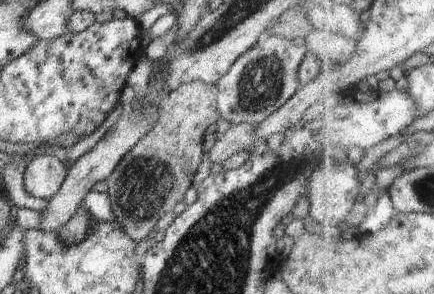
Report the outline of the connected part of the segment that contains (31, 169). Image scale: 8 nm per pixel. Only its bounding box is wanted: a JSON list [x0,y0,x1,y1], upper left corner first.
[24,150,66,199]

